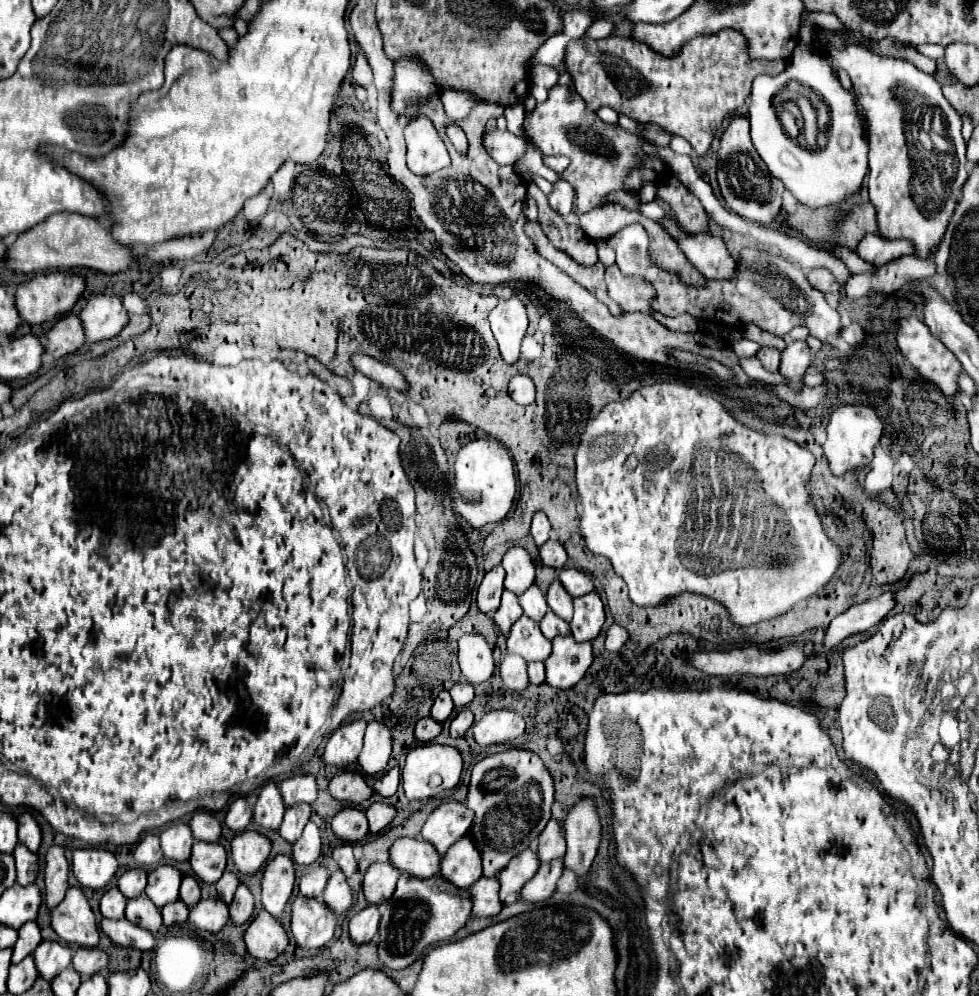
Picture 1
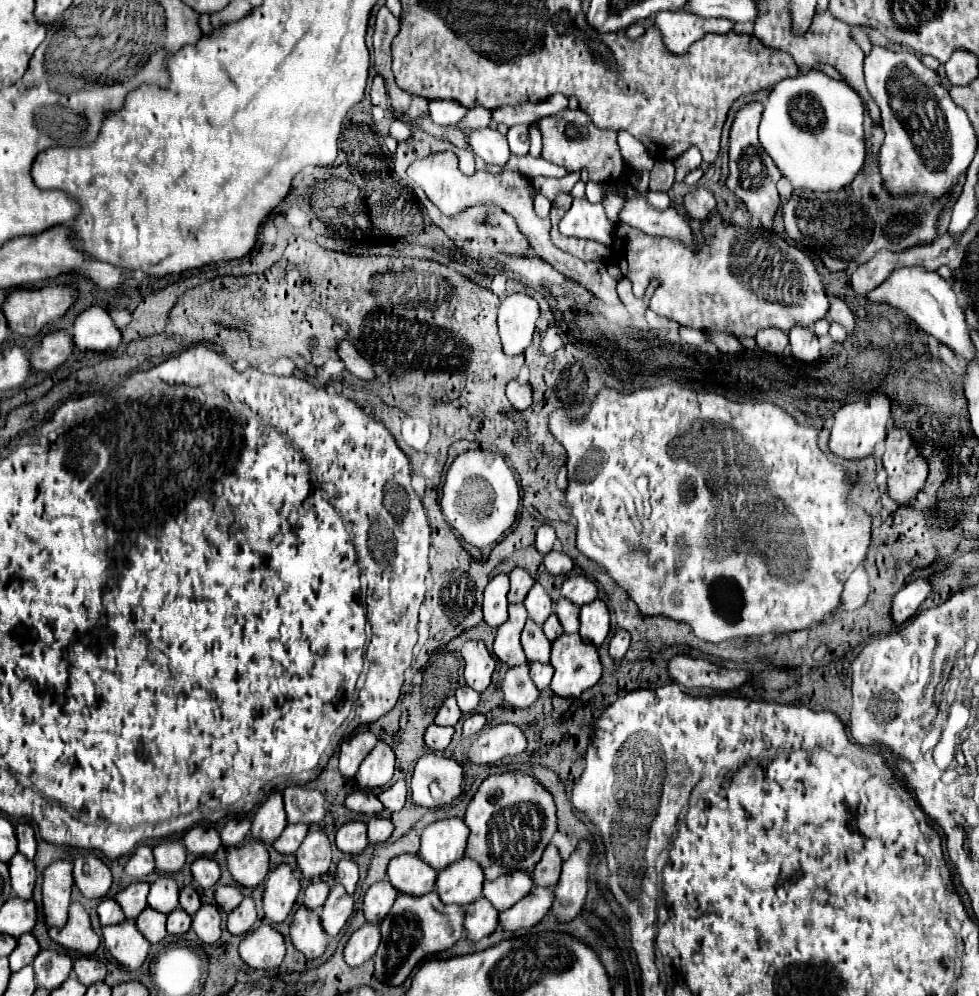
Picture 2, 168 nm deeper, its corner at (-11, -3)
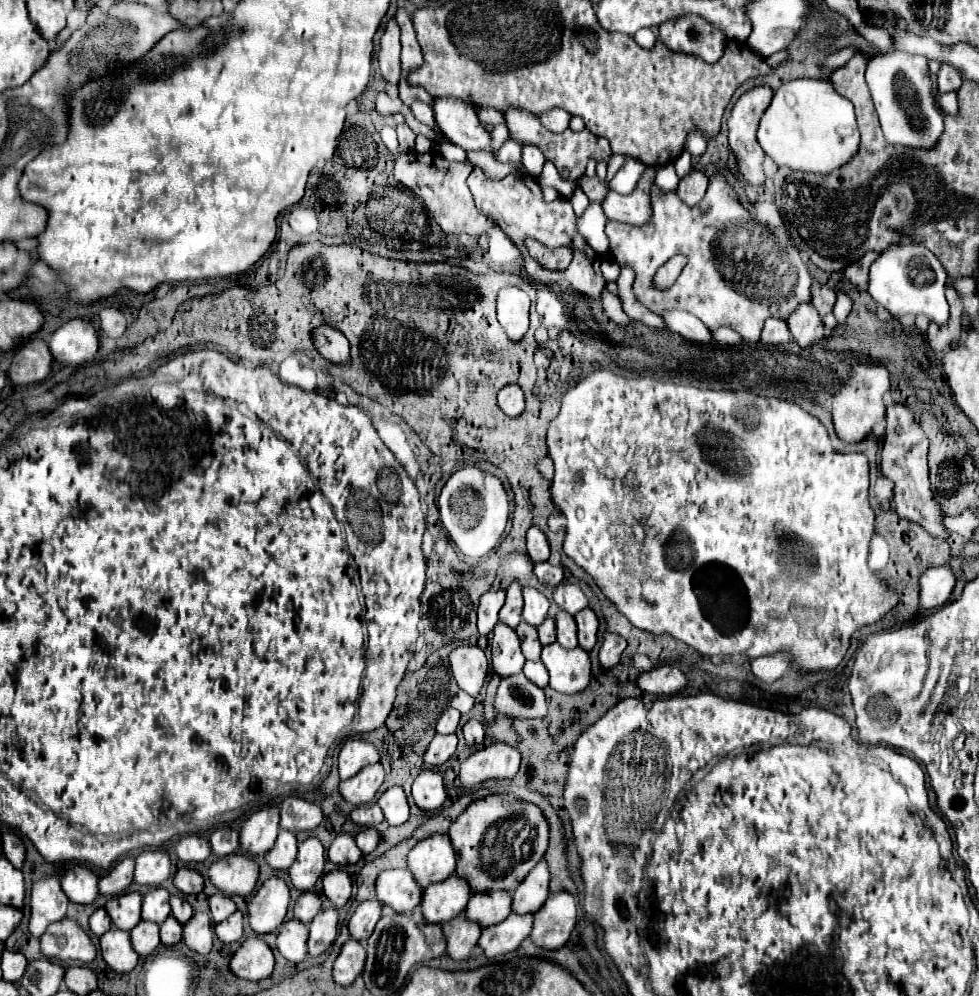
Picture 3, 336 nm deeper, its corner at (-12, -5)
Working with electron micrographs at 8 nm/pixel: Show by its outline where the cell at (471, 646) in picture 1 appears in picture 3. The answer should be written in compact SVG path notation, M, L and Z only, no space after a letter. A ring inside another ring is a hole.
M457 646L449 654L449 668L459 688L469 696L477 696L487 676L487 658L479 646Z

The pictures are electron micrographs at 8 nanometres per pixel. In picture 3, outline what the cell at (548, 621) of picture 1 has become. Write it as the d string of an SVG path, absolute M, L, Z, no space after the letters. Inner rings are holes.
M547 618L547 620L537 628L537 632L539 632L539 640L541 640L543 646L553 644L553 642L555 642L555 620L553 620L553 618Z

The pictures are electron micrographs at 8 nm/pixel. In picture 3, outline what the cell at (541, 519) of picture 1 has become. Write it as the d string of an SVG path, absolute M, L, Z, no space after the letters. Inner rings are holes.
M537 526L527 530L527 554L531 562L545 562L549 558L547 536Z

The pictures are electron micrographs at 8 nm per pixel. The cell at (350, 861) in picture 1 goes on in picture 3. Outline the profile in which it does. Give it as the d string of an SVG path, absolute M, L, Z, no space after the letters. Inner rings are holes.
M333 870L323 876L323 894L335 908L341 908L351 894L351 878L345 870Z

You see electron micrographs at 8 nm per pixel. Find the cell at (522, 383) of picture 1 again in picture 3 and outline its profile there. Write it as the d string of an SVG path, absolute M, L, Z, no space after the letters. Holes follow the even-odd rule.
M509 384L509 386L501 388L499 394L497 394L497 404L499 404L499 408L501 408L507 416L511 416L511 418L519 416L519 414L523 412L523 408L525 408L523 390L521 390L517 384Z

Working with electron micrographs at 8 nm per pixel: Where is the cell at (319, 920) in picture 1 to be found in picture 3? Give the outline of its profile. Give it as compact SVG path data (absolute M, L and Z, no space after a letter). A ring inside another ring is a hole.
M287 920L281 924L275 946L279 954L289 962L301 962L307 958L305 954L305 934L309 934L309 928L303 922Z

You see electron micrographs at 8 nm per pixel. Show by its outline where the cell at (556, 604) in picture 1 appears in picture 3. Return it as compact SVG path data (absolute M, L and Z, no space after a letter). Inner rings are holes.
M565 610L557 612L557 642L563 648L577 648L577 626L573 622L571 614L565 614Z

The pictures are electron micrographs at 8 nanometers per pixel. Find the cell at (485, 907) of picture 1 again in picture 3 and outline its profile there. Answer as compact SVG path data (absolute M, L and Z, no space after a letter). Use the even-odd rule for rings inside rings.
M457 916L451 922L443 924L443 934L447 940L447 956L453 960L463 960L471 954L471 950L477 946L477 938L481 934L481 928L473 922L465 922L465 918Z

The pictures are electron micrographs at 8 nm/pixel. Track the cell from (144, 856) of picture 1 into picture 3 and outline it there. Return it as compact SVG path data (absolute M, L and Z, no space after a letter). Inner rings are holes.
M123 858L119 860L107 876L103 876L97 884L99 894L103 896L119 896L125 892L133 882L133 858Z

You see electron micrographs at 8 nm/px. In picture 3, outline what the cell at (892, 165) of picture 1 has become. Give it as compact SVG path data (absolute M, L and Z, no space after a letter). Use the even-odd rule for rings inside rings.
M895 52L885 58L871 58L865 78L887 144L901 144L925 150L937 144L937 138L943 130L943 120L933 106L933 92L925 58Z

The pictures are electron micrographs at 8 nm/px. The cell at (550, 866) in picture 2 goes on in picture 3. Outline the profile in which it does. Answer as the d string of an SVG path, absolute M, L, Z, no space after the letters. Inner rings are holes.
M541 860L521 882L521 886L513 892L513 902L511 910L515 914L533 914L537 912L549 894L549 872L547 872L547 862Z

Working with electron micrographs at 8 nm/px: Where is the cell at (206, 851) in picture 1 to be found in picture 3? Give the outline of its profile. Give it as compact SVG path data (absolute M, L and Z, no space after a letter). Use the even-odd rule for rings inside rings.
M179 868L173 878L173 884L183 894L199 894L203 890L203 876L193 868Z

